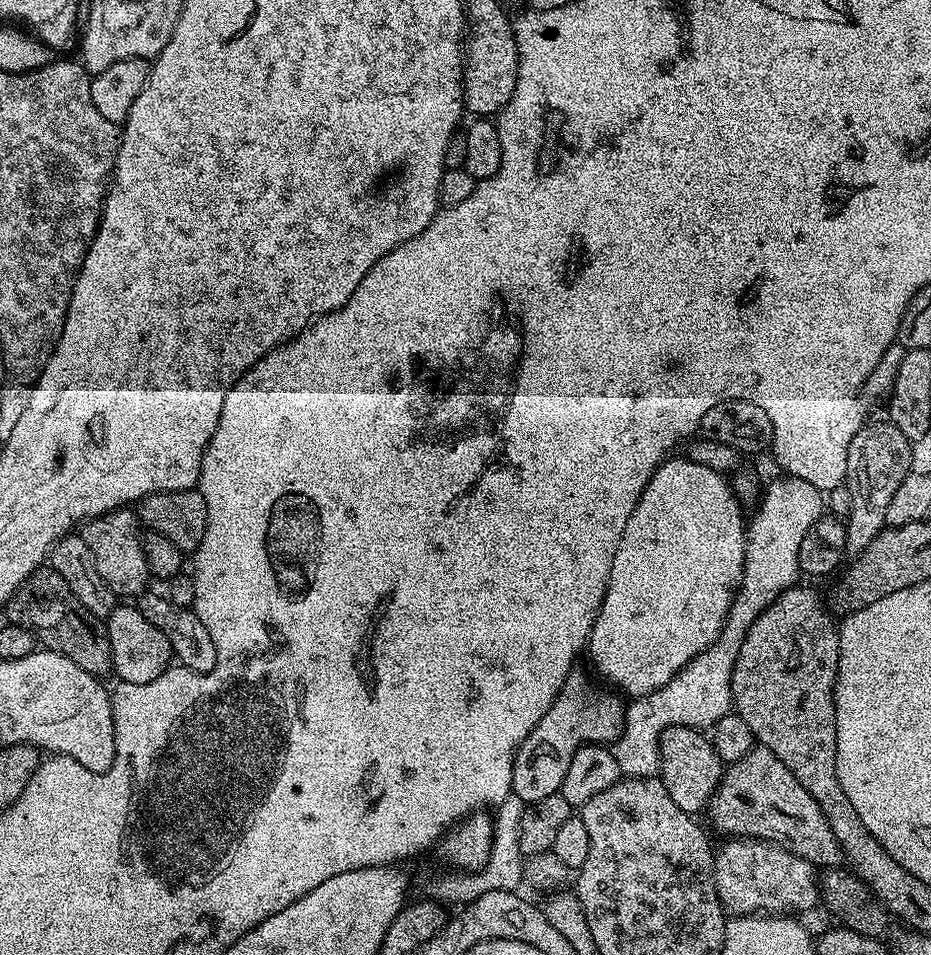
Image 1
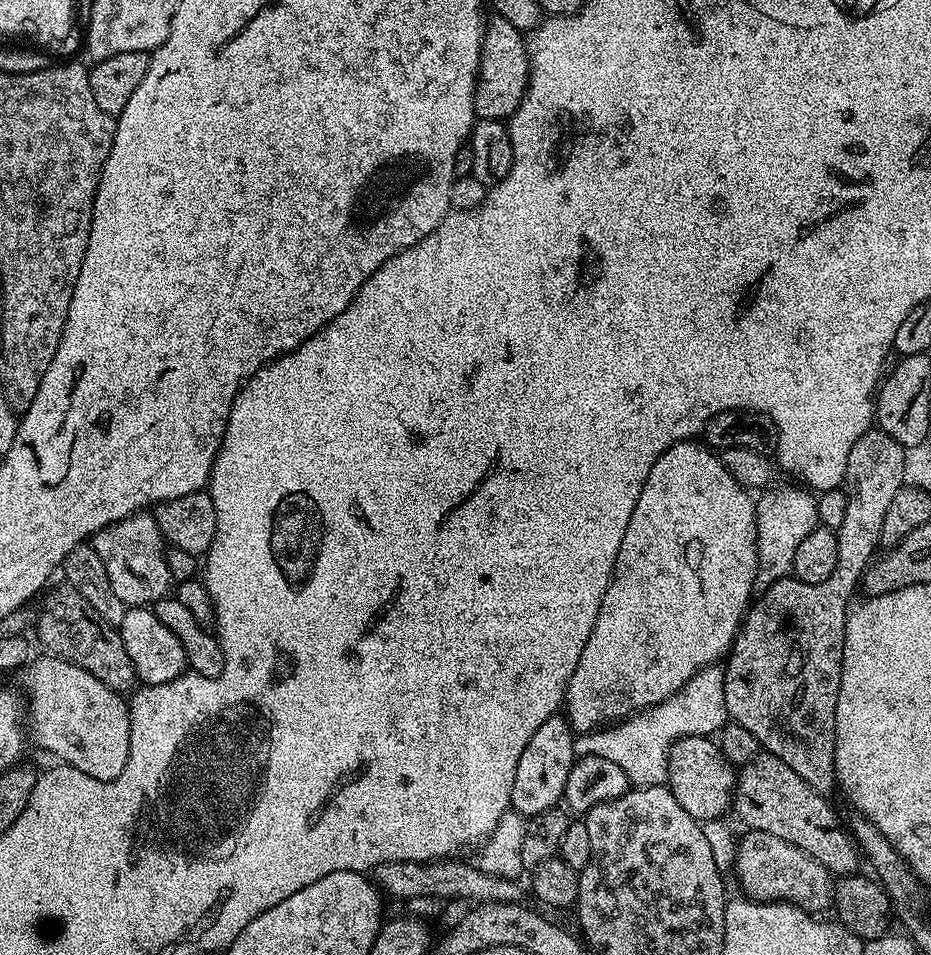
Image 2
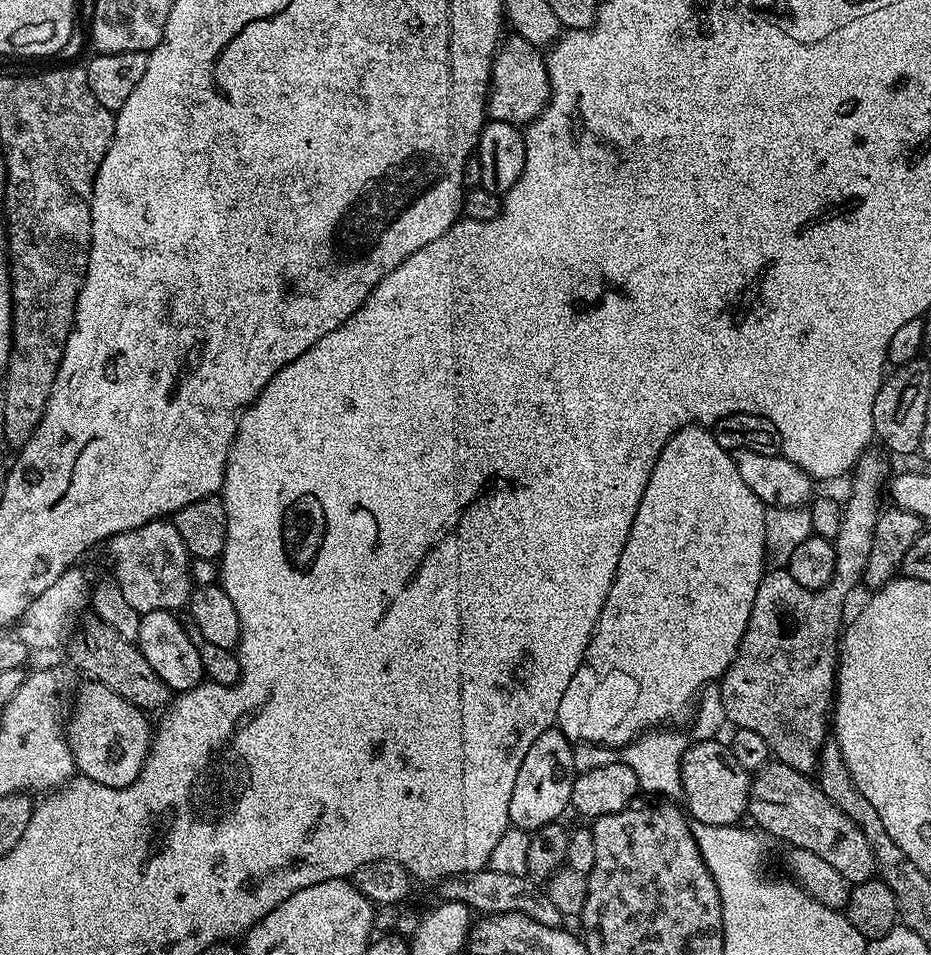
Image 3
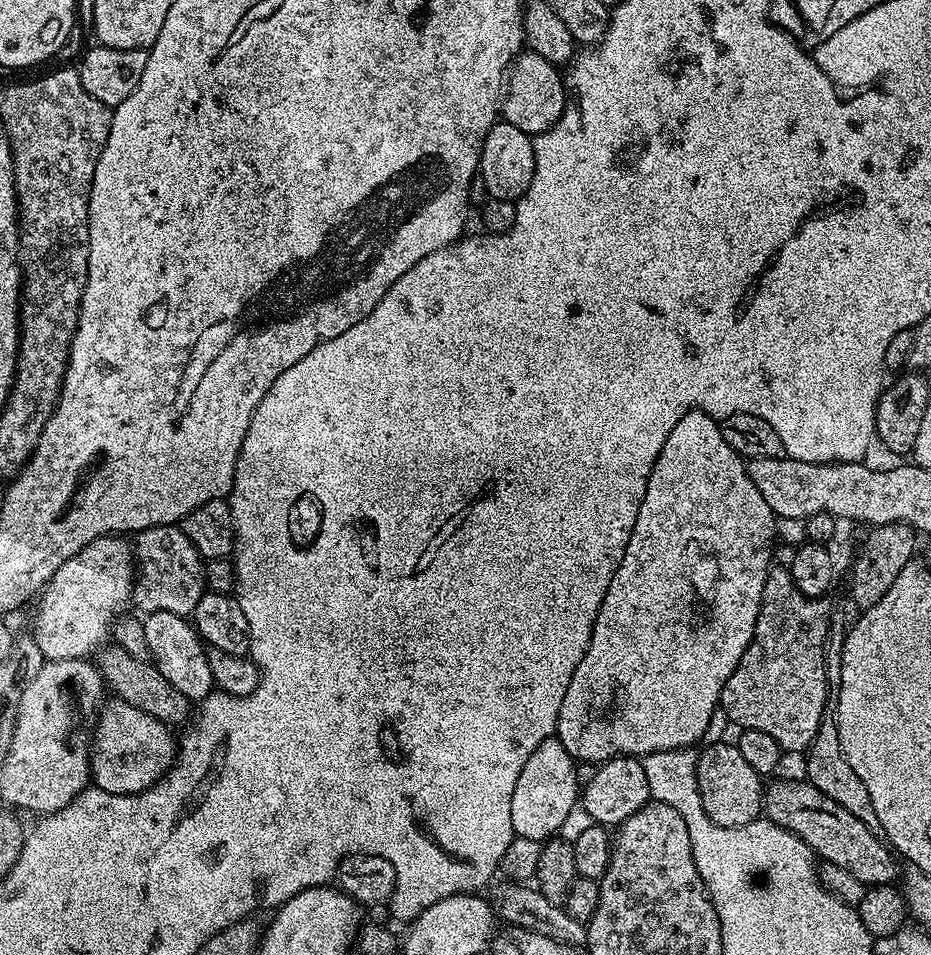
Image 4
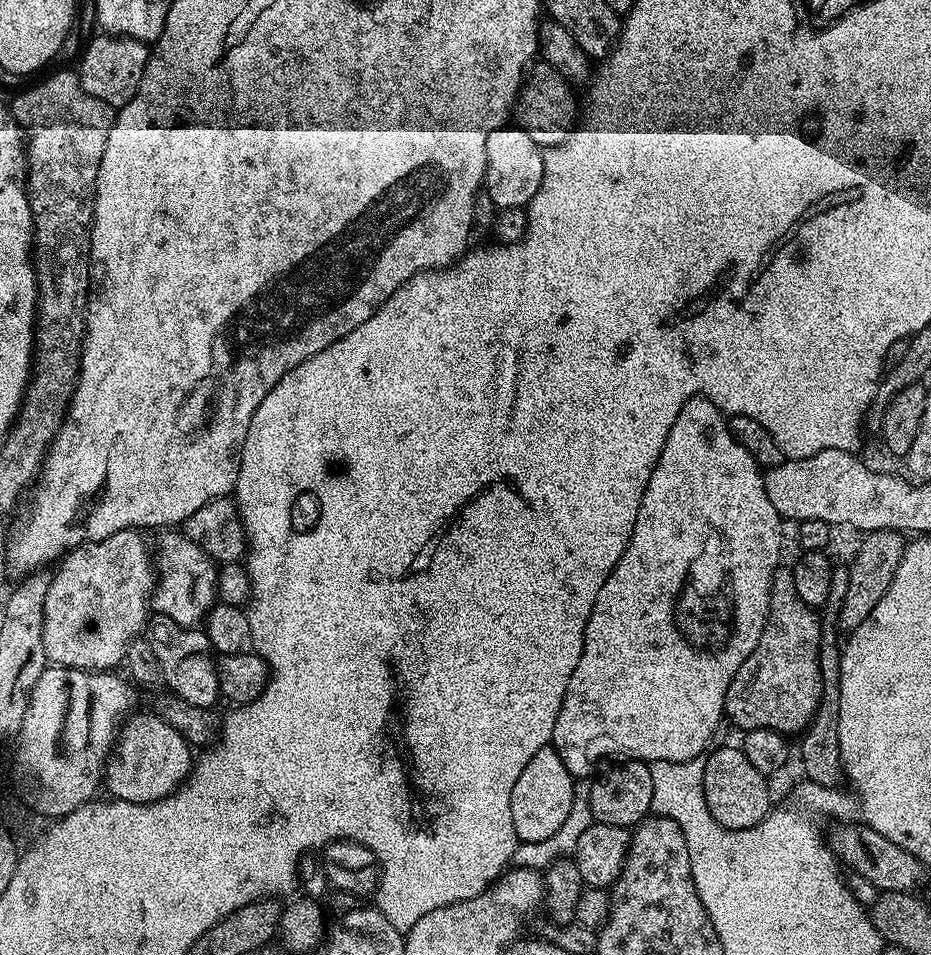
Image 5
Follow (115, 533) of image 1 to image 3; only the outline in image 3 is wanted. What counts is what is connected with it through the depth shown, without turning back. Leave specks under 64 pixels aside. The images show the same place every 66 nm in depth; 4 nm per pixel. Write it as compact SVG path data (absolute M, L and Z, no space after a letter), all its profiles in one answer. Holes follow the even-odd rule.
M171 519L151 520L146 526L126 530L107 541L107 548L112 555L112 572L120 587L120 596L136 614L180 610L187 605L194 587L190 553Z

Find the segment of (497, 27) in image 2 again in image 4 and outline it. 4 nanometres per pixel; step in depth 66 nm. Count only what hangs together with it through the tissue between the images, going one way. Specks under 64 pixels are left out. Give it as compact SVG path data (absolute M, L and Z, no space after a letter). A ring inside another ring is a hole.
M527 50L512 61L511 69L506 77L506 87L502 93L502 116L505 121L518 130L533 137L546 129L552 128L564 113L564 77L561 69L555 64L546 62L542 54L534 54Z

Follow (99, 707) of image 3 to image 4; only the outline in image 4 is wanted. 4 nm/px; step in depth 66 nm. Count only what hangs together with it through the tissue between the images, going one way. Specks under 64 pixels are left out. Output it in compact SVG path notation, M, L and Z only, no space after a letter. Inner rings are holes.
M119 698L109 699L101 707L100 715L96 717L90 749L90 776L95 787L106 790L110 794L138 794L150 785L157 784L165 772L172 767L172 761L176 759L178 744L174 736L168 732L171 732L169 725L146 714L146 710L138 710Z

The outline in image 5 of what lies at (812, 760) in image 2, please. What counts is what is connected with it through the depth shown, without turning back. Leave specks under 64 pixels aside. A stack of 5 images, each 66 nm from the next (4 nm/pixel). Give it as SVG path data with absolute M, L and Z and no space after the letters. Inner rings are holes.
M784 566L777 568L762 638L726 690L724 715L729 721L732 719L740 730L769 728L785 734L803 733L818 710L822 694L820 621L817 609L798 598L791 571Z

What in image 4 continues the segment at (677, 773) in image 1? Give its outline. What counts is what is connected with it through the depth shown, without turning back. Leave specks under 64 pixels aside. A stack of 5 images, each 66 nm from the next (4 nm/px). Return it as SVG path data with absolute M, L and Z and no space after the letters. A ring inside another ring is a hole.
M735 743L712 744L697 755L696 788L700 791L702 810L706 810L710 822L718 822L718 826L737 828L761 819L765 787L765 781L746 763L746 758L742 758Z

